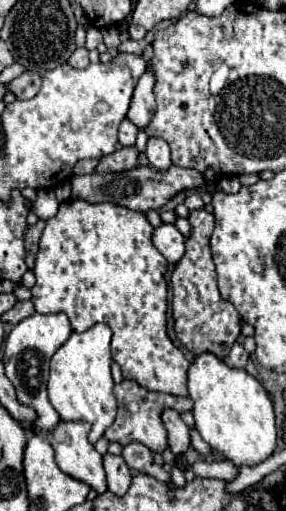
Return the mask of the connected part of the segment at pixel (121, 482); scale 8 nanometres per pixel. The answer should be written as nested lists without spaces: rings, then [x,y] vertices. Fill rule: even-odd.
[[[105,454],[103,468],[105,468],[105,476],[107,476],[107,488],[113,494],[125,494],[131,484],[131,470],[129,470],[127,462],[123,460],[123,456]]]

